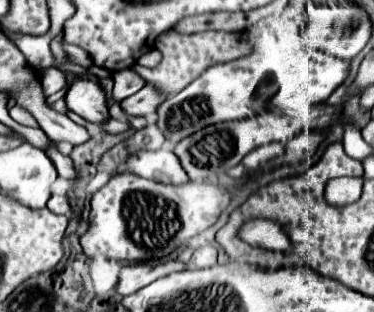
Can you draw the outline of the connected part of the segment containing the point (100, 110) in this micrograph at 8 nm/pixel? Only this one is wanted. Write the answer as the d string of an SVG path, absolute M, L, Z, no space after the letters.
M72 77L66 91L66 107L90 123L102 123L108 119L108 107L100 83L86 77Z

